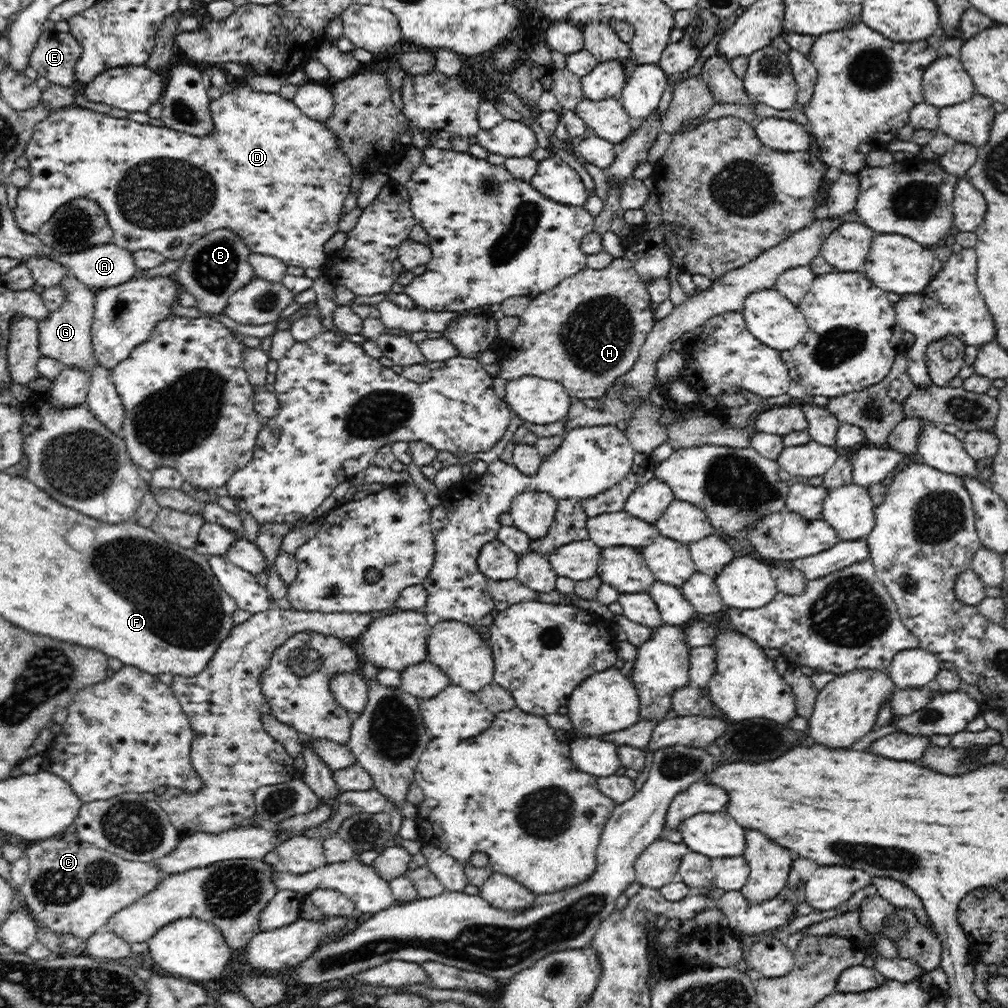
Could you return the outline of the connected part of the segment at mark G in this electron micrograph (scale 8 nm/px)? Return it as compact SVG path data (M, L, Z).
M72 273L66 275L59 283L66 291L66 304L46 320L38 322L40 352L43 357L62 361L65 367L76 367L91 374L91 370L97 364L91 341L96 291L80 282Z

